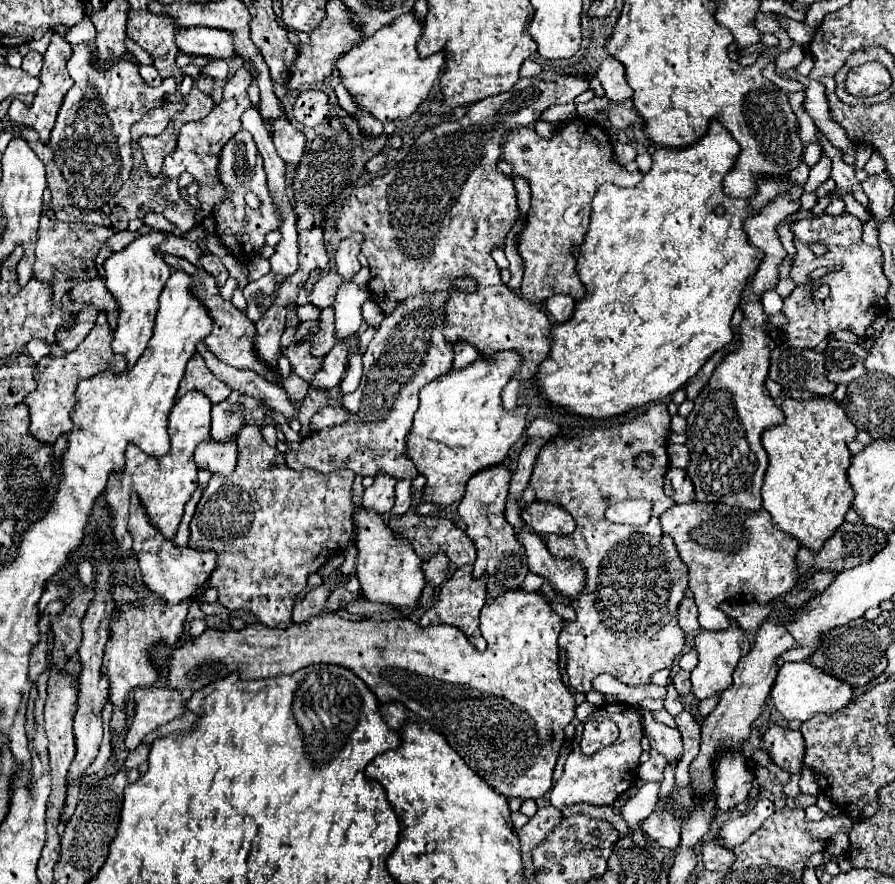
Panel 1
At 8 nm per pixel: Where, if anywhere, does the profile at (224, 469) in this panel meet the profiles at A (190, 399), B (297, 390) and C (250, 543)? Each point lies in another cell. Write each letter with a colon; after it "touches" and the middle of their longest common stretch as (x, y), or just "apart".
A: touches (194, 452)
B: apart
C: touches (234, 465)

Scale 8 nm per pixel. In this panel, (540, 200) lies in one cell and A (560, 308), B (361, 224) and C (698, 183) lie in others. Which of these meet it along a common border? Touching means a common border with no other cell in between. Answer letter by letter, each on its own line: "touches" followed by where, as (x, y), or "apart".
A: touches (560, 293)
B: touches (506, 132)
C: touches (588, 227)

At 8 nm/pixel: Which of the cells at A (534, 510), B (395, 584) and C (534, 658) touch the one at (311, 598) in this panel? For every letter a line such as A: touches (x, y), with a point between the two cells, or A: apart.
A: apart
B: apart
C: touches (307, 619)

